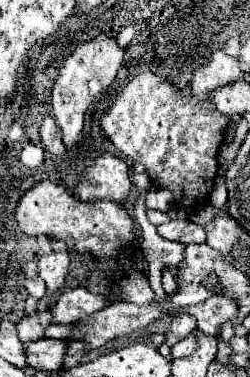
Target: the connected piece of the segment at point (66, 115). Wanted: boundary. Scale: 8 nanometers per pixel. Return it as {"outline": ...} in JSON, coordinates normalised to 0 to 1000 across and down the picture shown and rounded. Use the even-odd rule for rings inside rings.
{"outline":[[[400,90],[320,122],[248,164],[232,186],[232,207],[208,233],[208,281],[216,281],[216,308],[232,318],[232,334],[248,345],[256,382],[288,393],[320,366],[328,366],[328,329],[336,329],[336,302],[360,286],[360,276],[384,265],[384,255],[416,249],[416,239],[448,223],[472,180],[496,164],[496,127],[464,111],[464,101]],[[392,207],[392,228],[368,233],[360,212]]]}

